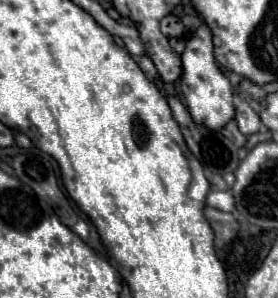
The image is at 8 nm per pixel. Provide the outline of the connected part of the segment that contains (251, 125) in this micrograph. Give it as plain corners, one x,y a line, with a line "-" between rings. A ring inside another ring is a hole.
246,100
236,104
236,122
238,122
240,132
246,136
258,132
258,128
260,128
260,116
250,108
250,104

